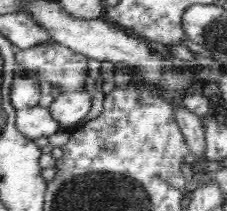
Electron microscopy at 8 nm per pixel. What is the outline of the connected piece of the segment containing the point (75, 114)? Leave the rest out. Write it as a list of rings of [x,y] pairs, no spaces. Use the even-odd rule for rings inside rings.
[[[64,91],[49,105],[52,119],[55,119],[62,129],[71,130],[82,121],[92,105],[91,93],[82,91]]]

